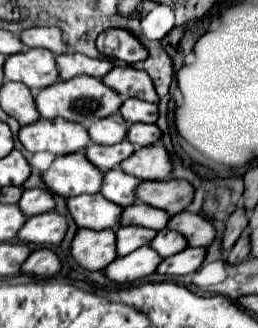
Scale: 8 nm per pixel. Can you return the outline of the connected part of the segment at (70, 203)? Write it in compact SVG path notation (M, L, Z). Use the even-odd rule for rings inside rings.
M80 194L66 198L68 212L76 226L80 228L92 228L92 230L104 230L104 228L116 228L116 220L120 218L122 208L118 204L112 204L104 200L100 194Z

